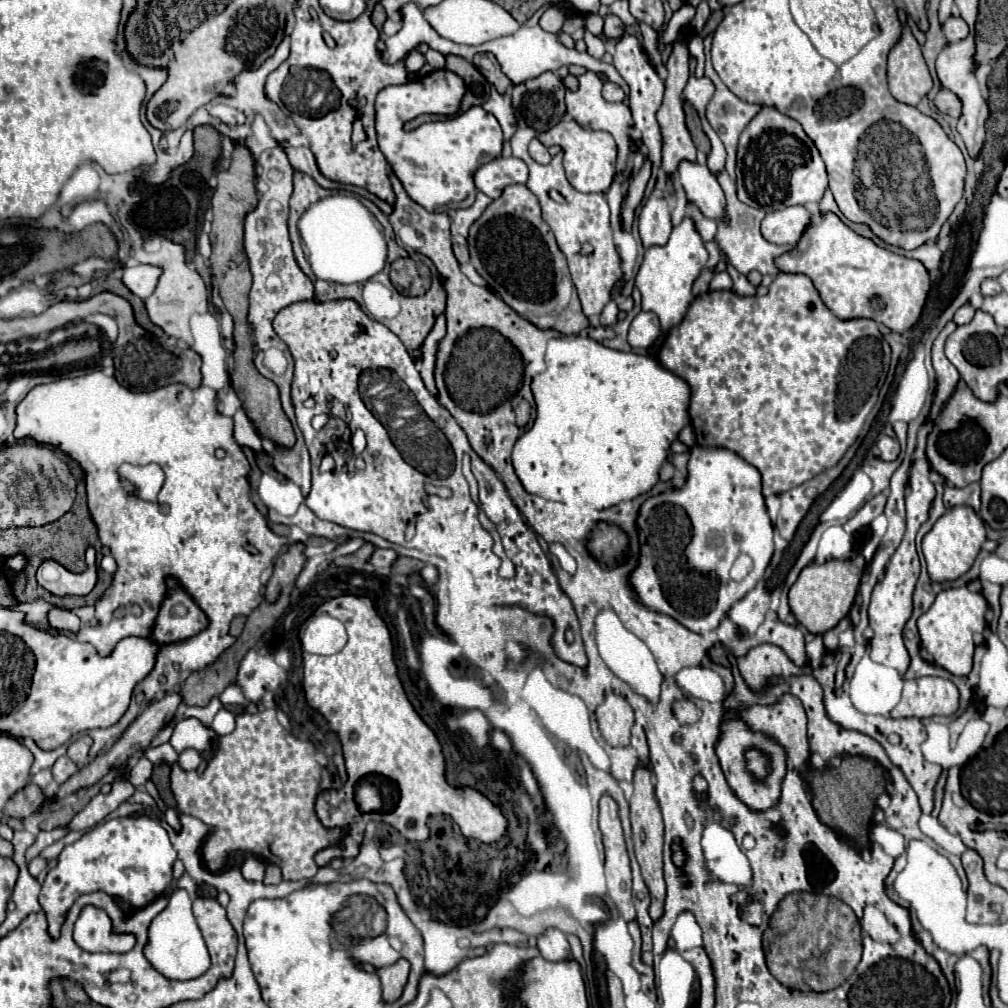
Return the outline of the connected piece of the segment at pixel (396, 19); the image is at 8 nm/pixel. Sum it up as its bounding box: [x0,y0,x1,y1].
[384,12,402,35]

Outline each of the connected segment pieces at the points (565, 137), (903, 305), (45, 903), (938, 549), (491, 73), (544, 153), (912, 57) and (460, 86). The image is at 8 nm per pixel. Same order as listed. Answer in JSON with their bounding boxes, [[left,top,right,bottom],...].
[[540,115,617,193],[776,213,930,333],[40,815,176,931],[922,505,986,583],[472,53,512,93],[530,139,552,163],[888,7,932,105],[376,69,502,213]]

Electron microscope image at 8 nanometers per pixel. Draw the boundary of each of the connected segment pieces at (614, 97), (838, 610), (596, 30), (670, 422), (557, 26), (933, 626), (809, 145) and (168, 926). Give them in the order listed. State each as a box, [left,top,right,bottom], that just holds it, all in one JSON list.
[[604,81,624,102],[790,555,866,635],[586,15,602,37],[512,335,690,509],[540,5,566,33],[918,587,988,677],[736,107,828,213],[144,889,210,981]]

